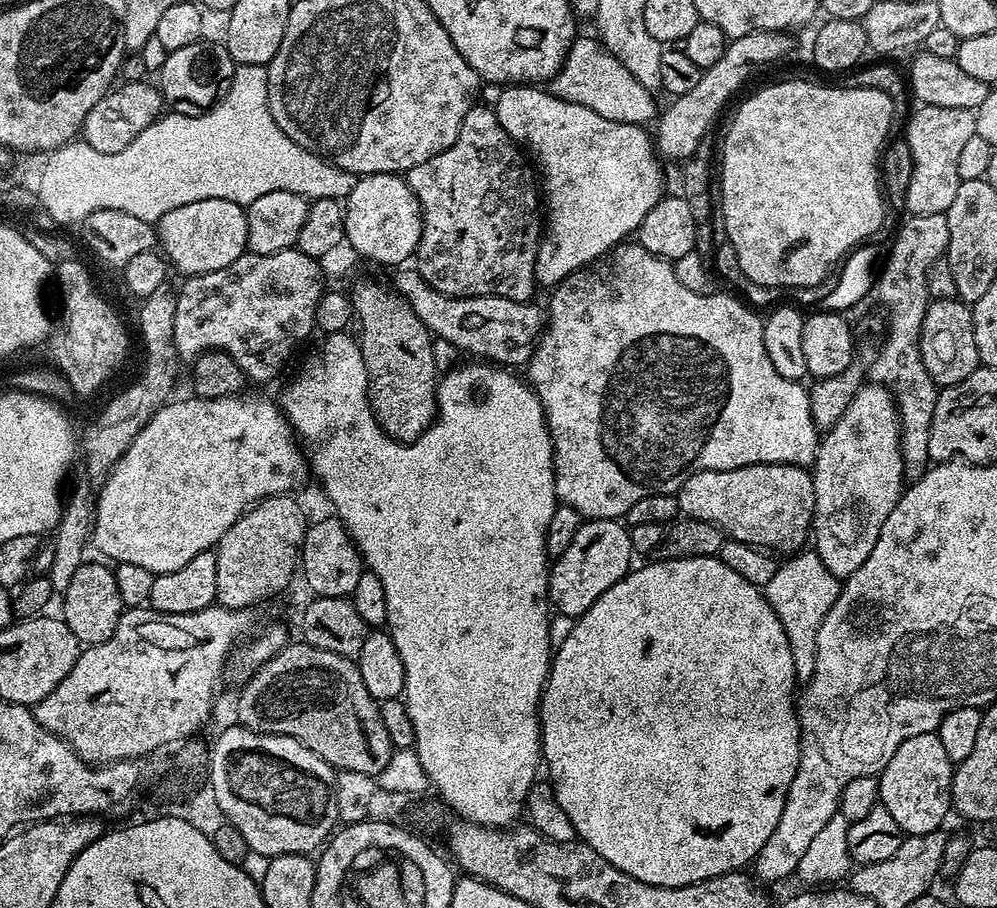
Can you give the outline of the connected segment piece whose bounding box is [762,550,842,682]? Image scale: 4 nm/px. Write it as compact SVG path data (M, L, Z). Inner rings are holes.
M801 550L789 555L788 560L777 567L774 578L763 585L764 597L770 602L774 614L782 622L782 630L786 630L786 638L790 642L790 654L794 654L794 670L796 679L806 682L814 674L814 662L818 654L818 626L822 626L822 618L834 606L842 584L826 566L822 566L822 558L814 550Z

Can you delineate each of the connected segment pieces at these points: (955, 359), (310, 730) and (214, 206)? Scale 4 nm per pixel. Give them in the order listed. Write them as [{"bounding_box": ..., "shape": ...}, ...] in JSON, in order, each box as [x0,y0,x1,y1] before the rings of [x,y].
[{"bounding_box":[920,298,981,388],"shape":[[[959,298],[932,300],[922,318],[920,353],[926,374],[940,388],[949,388],[958,382],[966,382],[974,370],[981,367],[978,342],[974,342],[974,318],[972,309]]]},{"bounding_box":[235,642,394,777],"shape":[[[289,642],[257,672],[252,673],[241,688],[244,689],[236,700],[235,719],[245,728],[262,734],[294,738],[302,742],[302,746],[314,750],[314,754],[318,754],[318,758],[325,760],[331,768],[341,772],[379,777],[390,762],[394,749],[386,734],[386,726],[382,726],[380,704],[370,694],[370,690],[366,690],[366,682],[362,682],[362,674],[356,668],[355,659],[303,642]]]},{"bounding_box":[158,198,248,277],"shape":[[[222,198],[186,202],[158,221],[158,244],[169,265],[185,277],[206,274],[230,266],[248,252],[248,213],[245,205]]]}]

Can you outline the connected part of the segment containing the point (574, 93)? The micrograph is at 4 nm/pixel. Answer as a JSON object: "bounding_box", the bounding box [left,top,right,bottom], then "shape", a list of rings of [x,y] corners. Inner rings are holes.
{"bounding_box":[550,34,658,125],"shape":[[[583,34],[577,35],[568,52],[564,55],[564,62],[561,64],[556,75],[550,81],[550,91],[552,95],[562,98],[566,102],[574,102],[578,106],[586,106],[586,110],[594,110],[594,114],[602,114],[602,118],[610,118],[619,124],[638,124],[647,125],[649,122],[655,121],[658,116],[658,107],[656,108],[656,100],[653,89],[642,86],[642,82],[638,82],[638,78],[634,78],[632,74],[620,62],[618,58],[614,58],[614,54],[610,54],[604,49],[599,39]]]}

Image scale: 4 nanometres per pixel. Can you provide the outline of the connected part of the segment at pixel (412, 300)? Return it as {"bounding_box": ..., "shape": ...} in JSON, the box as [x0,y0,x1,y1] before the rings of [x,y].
{"bounding_box":[394,266,546,366],"shape":[[[408,266],[396,276],[394,287],[404,301],[411,306],[414,314],[427,326],[433,337],[445,340],[448,344],[453,344],[460,352],[469,352],[469,357],[479,358],[484,362],[491,362],[497,366],[511,365],[512,356],[516,360],[523,361],[529,355],[530,349],[539,340],[542,329],[546,324],[546,316],[536,302],[527,300],[511,300],[501,296],[447,296],[438,290],[434,290],[426,281],[420,277],[420,273],[415,267]]]}

